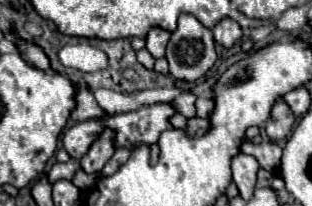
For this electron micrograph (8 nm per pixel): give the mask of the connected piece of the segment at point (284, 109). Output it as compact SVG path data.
M279 99L271 109L271 117L265 123L265 131L267 131L269 139L279 141L291 133L293 123L295 123L295 117L293 117L289 105L283 99Z

